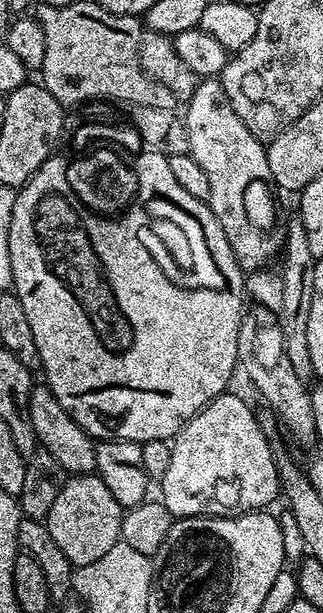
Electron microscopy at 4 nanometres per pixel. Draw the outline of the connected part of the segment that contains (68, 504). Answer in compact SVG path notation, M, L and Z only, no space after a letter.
M76 474L68 477L58 487L56 499L49 508L45 521L49 536L57 540L57 548L65 552L72 567L78 568L93 564L93 560L101 560L101 556L105 556L105 552L109 552L109 548L113 548L113 544L121 540L124 513L124 507L113 500L113 492L105 488L98 474Z

